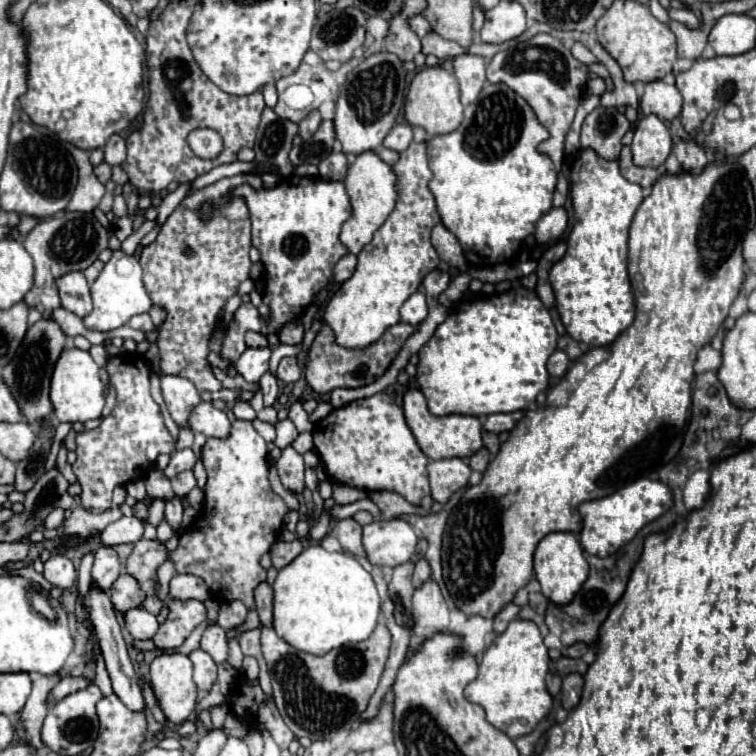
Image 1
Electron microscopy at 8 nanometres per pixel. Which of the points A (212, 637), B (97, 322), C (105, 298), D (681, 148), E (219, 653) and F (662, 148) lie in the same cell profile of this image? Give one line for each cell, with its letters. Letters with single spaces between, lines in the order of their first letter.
A E
B C
D
F

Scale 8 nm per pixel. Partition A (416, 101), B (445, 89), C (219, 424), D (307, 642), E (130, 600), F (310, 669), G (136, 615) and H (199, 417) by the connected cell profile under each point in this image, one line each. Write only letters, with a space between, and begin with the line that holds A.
A B
C H
D
E
F
G

